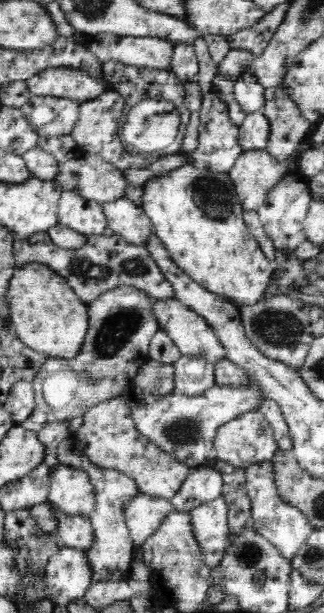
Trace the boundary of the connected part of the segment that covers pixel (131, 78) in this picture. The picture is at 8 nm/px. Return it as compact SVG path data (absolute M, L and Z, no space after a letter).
M114 59L101 62L101 65L102 79L108 83L109 89L124 97L125 115L131 107L149 98L161 97L163 100L173 101L175 95L183 97L177 93L178 78L171 70L139 69Z

